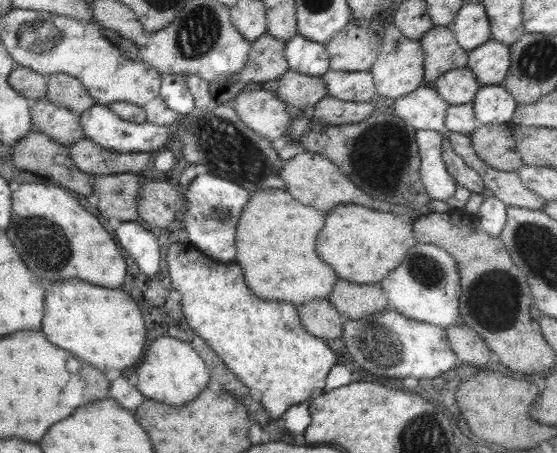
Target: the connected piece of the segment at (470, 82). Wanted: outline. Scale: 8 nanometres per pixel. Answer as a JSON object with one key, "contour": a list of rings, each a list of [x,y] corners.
{"contour":[[[467,67],[446,71],[432,82],[432,87],[451,106],[473,101],[475,92],[481,87],[473,72]]]}

